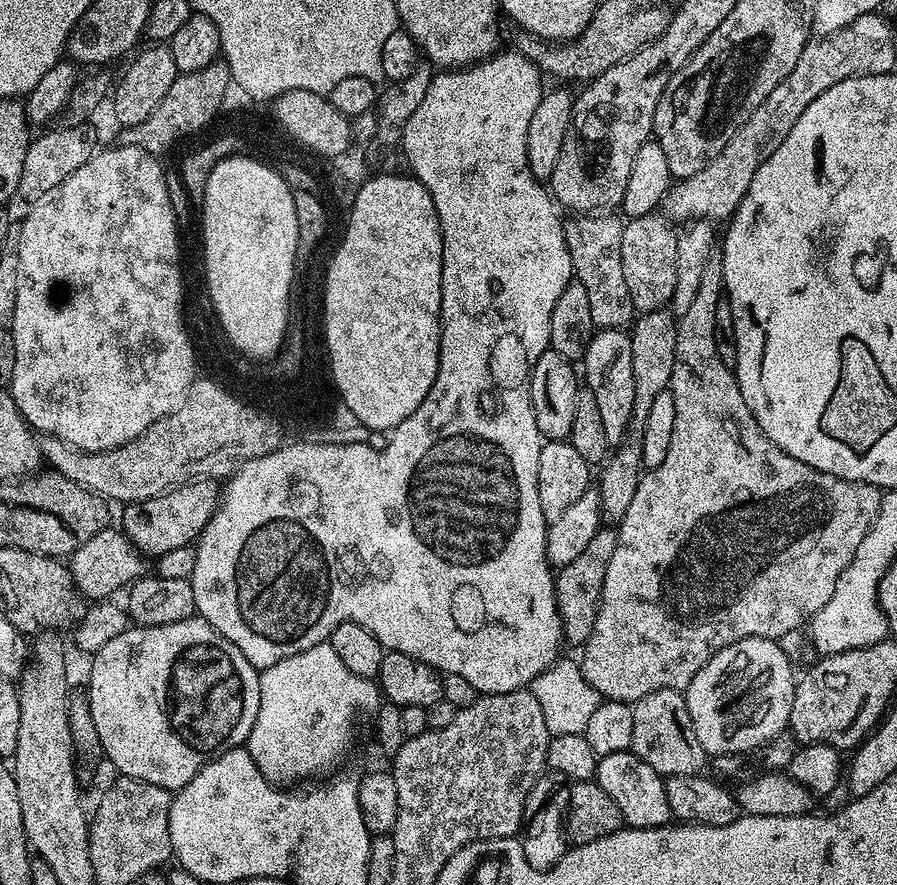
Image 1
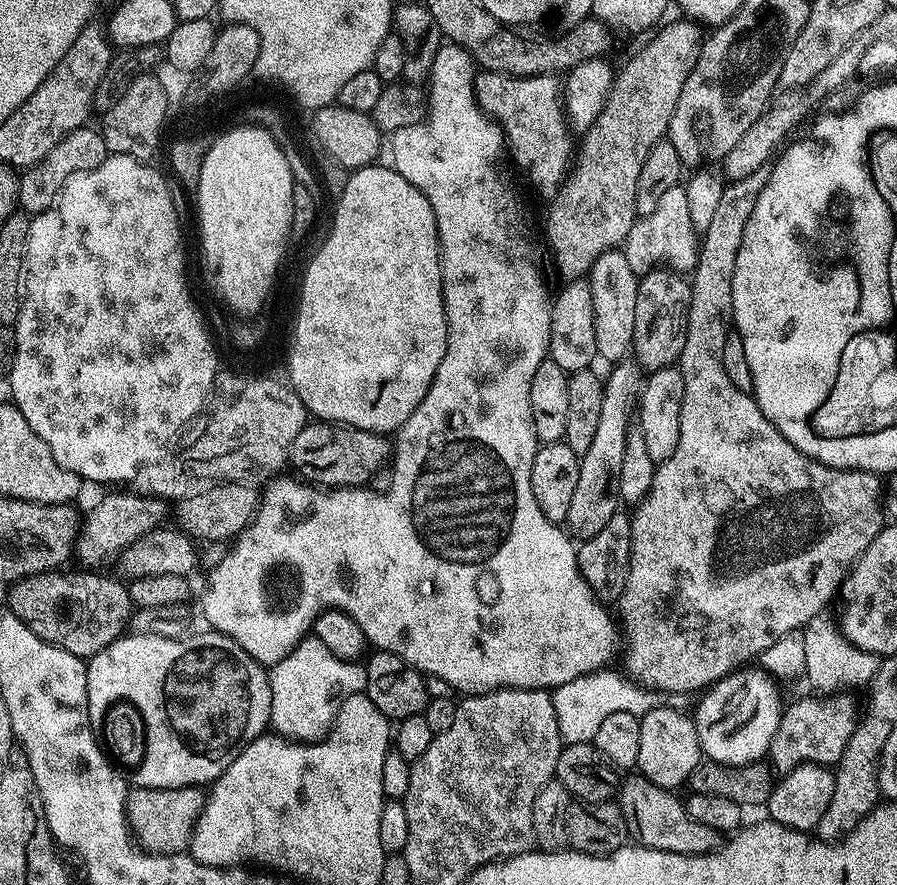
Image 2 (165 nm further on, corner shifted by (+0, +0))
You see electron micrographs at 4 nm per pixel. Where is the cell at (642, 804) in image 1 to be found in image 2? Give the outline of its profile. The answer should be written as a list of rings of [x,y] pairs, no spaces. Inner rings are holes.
[[[639,774],[632,775],[618,789],[618,807],[626,818],[629,837],[639,847],[687,856],[705,856],[721,847],[722,834],[718,830],[710,830],[710,826],[702,826],[702,822],[694,822],[694,818],[686,814],[684,800],[676,797],[679,795],[675,791],[654,786]]]

